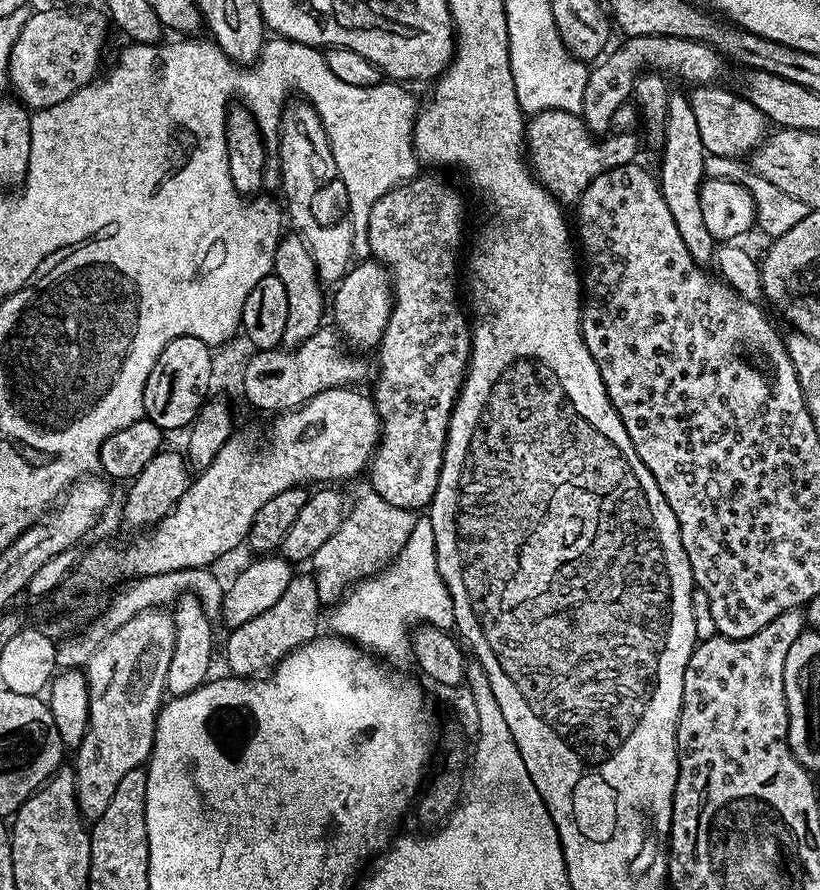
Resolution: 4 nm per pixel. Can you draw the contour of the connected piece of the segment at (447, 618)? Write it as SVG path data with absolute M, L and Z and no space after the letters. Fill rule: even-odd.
M417 519L412 525L409 540L395 560L388 564L386 570L379 571L358 587L331 609L331 631L381 657L389 656L384 657L389 661L400 660L409 655L410 633L414 626L432 625L448 630L455 625L452 599L438 570L431 519Z

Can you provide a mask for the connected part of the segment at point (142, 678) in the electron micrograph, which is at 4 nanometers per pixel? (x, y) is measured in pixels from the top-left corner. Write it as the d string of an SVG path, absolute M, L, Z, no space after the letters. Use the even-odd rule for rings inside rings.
M157 606L139 612L126 626L114 630L88 659L88 729L74 752L76 804L85 821L102 818L114 790L118 790L118 782L152 755L156 718L166 700L167 670L174 646L172 613Z

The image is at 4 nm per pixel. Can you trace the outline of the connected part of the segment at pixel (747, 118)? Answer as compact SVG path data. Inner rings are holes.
M696 86L688 96L698 122L698 134L702 134L702 146L708 156L743 157L743 152L748 154L760 147L769 131L769 121L746 98L716 87L720 86Z

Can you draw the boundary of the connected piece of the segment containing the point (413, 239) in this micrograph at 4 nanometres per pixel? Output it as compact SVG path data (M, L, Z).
M423 174L417 175L415 178L407 181L401 182L396 185L395 188L392 188L386 194L382 194L382 198L378 198L378 202L374 202L374 206L370 210L370 214L368 215L368 238L366 241L366 247L372 251L371 259L373 261L379 262L384 265L389 277L390 277L390 287L392 289L392 313L390 314L390 318L388 319L388 325L386 326L386 330L382 334L382 338L380 339L378 345L378 353L380 352L380 369L376 372L376 394L374 393L374 403L376 406L376 413L380 415L380 423L382 425L382 431L380 433L380 443L376 445L376 451L370 461L370 473L372 472L372 488L374 491L377 492L378 495L381 496L383 503L395 510L402 510L402 508L424 508L427 509L429 505L431 505L432 499L434 498L434 494L438 490L438 478L440 477L440 471L442 470L442 458L444 457L444 443L448 440L448 420L452 417L452 411L456 408L456 400L460 397L460 388L464 384L464 377L468 370L468 357L472 354L472 335L470 333L470 320L469 317L466 315L465 309L462 307L460 309L460 304L456 301L456 272L458 276L458 265L461 263L462 260L462 248L460 252L460 243L464 240L464 200L462 197L459 196L458 193L455 192L454 189L451 188L450 185L447 184L444 180L439 180L439 175L436 174L428 174L432 176L423 176Z

